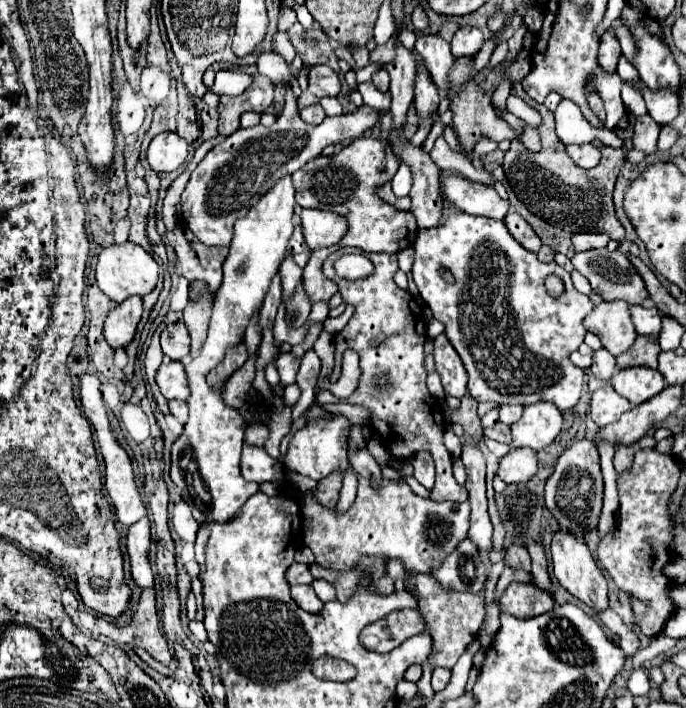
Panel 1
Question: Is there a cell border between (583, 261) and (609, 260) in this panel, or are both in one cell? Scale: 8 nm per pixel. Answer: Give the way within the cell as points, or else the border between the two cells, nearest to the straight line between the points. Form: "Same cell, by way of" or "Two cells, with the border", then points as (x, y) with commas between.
Same cell, by way of (595, 257)

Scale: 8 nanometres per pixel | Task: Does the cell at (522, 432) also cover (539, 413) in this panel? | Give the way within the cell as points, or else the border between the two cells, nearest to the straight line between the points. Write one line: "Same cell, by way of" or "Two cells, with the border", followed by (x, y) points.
Same cell, by way of (536, 425)

